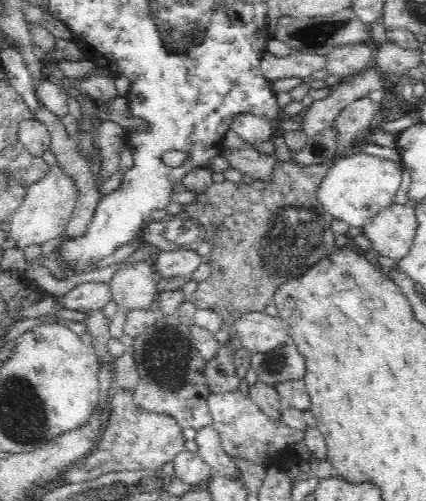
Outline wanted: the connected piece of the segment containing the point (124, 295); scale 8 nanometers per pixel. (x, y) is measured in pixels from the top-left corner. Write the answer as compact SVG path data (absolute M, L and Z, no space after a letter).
M142 261L127 263L109 282L111 292L115 296L115 304L119 309L154 307L158 287L153 279L155 271Z

